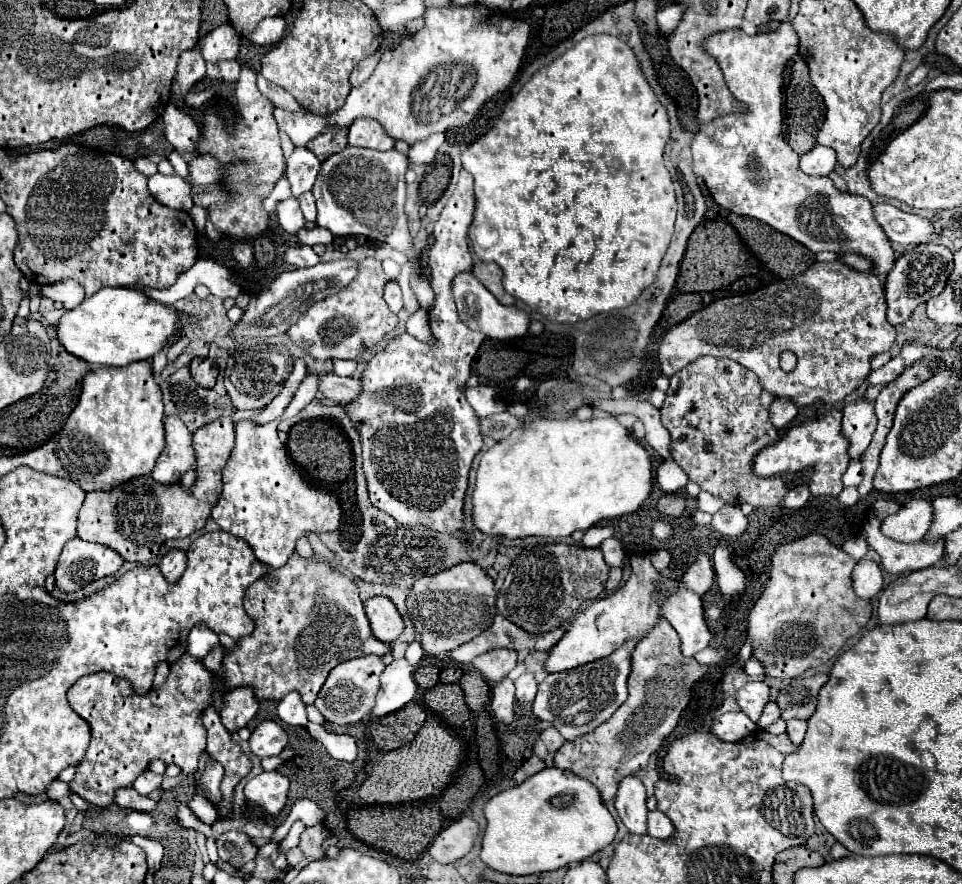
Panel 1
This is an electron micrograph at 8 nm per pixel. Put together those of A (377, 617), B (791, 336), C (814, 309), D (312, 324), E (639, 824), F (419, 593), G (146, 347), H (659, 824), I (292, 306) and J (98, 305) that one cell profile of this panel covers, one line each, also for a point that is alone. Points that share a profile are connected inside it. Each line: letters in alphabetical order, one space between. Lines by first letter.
A
B C
D
E
F
G J
H
I

